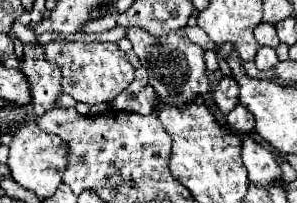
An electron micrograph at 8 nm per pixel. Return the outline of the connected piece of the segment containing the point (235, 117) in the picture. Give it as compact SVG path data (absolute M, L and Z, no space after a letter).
M237 105L229 115L227 115L227 125L229 129L237 131L237 133L249 133L253 129L253 115L249 115L249 111L245 111L245 107Z

